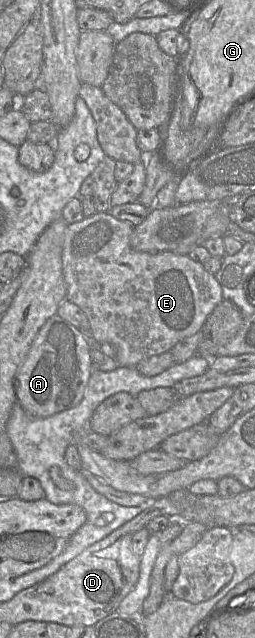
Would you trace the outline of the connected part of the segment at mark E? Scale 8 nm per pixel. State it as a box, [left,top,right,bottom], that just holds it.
[62,212,223,367]

